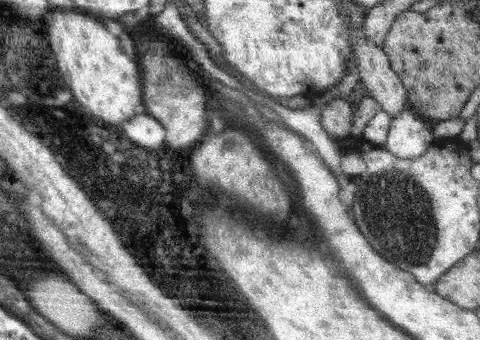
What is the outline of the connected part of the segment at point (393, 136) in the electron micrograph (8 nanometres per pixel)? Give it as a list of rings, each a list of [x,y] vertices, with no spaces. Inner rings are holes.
[[[414,110],[402,111],[391,117],[391,128],[385,148],[401,159],[421,157],[435,143],[433,133],[426,122]]]

